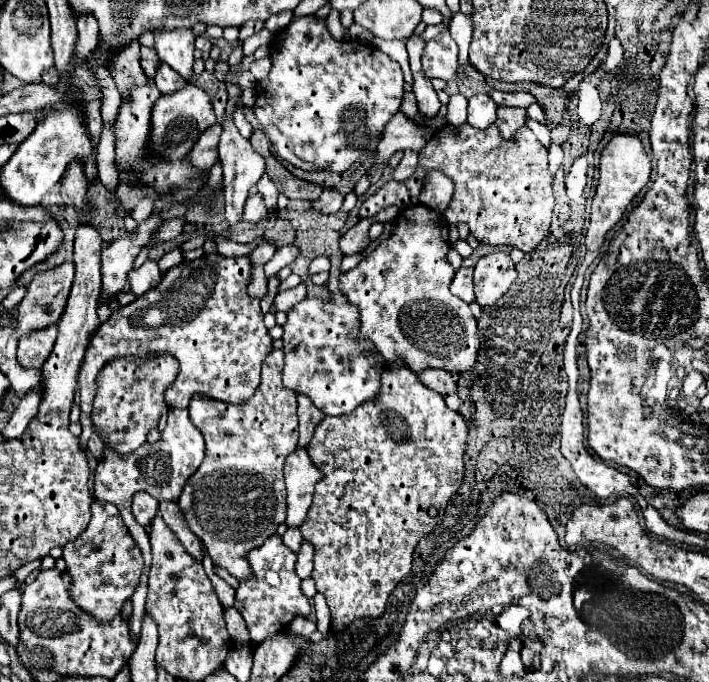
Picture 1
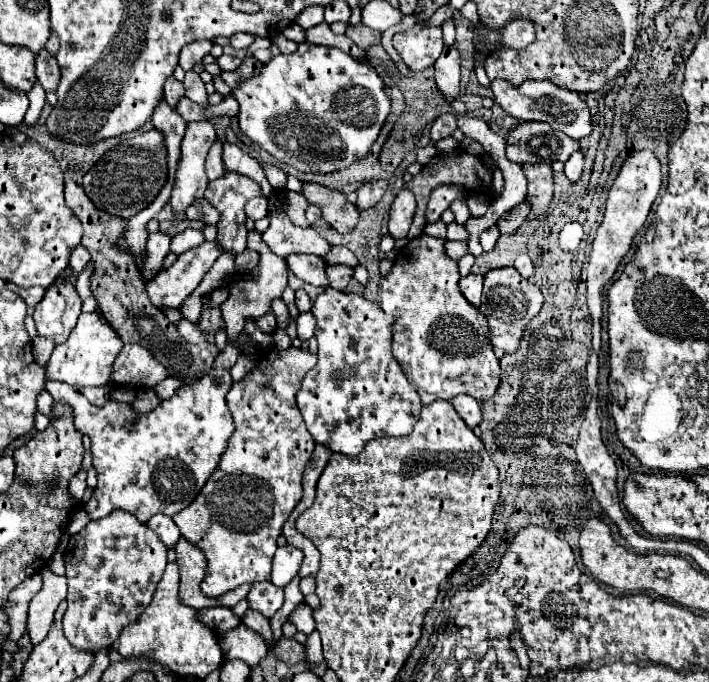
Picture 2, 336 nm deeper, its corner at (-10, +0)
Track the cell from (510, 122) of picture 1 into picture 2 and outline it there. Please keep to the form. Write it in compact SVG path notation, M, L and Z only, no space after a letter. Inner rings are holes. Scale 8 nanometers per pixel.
M520 121L506 137L506 157L514 163L548 163L568 161L578 149L578 141L554 131L538 121Z

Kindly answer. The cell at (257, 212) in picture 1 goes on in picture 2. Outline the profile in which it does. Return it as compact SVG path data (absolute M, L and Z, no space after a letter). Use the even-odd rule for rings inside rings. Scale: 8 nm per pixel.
M266 197L250 199L250 201L246 203L246 215L248 215L250 219L254 219L254 221L266 217L266 215L268 215L268 201L266 201Z

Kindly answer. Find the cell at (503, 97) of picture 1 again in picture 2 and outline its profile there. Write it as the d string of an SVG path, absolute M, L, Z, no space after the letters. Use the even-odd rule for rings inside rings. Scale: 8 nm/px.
M494 79L490 83L490 89L494 91L494 101L512 117L518 121L544 121L552 125L552 129L566 133L572 139L582 139L592 131L590 123L590 111L584 103L584 97L580 93L572 93L568 89L562 89L550 81L524 81L522 85L514 87L512 83L504 79Z

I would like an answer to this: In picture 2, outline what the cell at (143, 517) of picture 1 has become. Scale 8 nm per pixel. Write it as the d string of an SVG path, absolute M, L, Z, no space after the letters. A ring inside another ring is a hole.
M158 513L154 515L148 523L146 523L154 533L158 533L158 537L162 539L162 543L166 547L174 547L178 537L180 537L180 529L176 527L176 523L172 521L172 517L164 515L164 513Z

